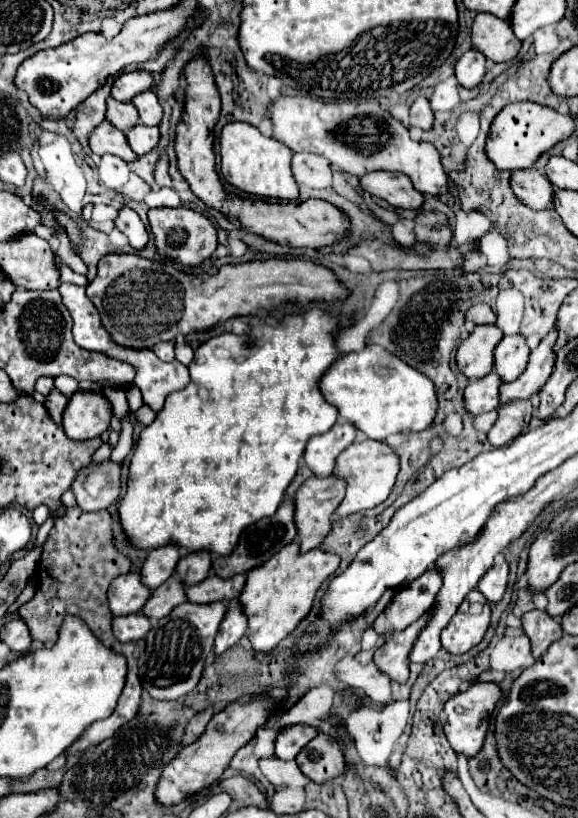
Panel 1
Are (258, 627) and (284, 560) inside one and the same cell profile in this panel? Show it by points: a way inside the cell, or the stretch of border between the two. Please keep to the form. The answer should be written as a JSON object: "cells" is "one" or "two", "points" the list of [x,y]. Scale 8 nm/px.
{"cells":"one","points":[[260,621],[268,577],[275,573]]}

